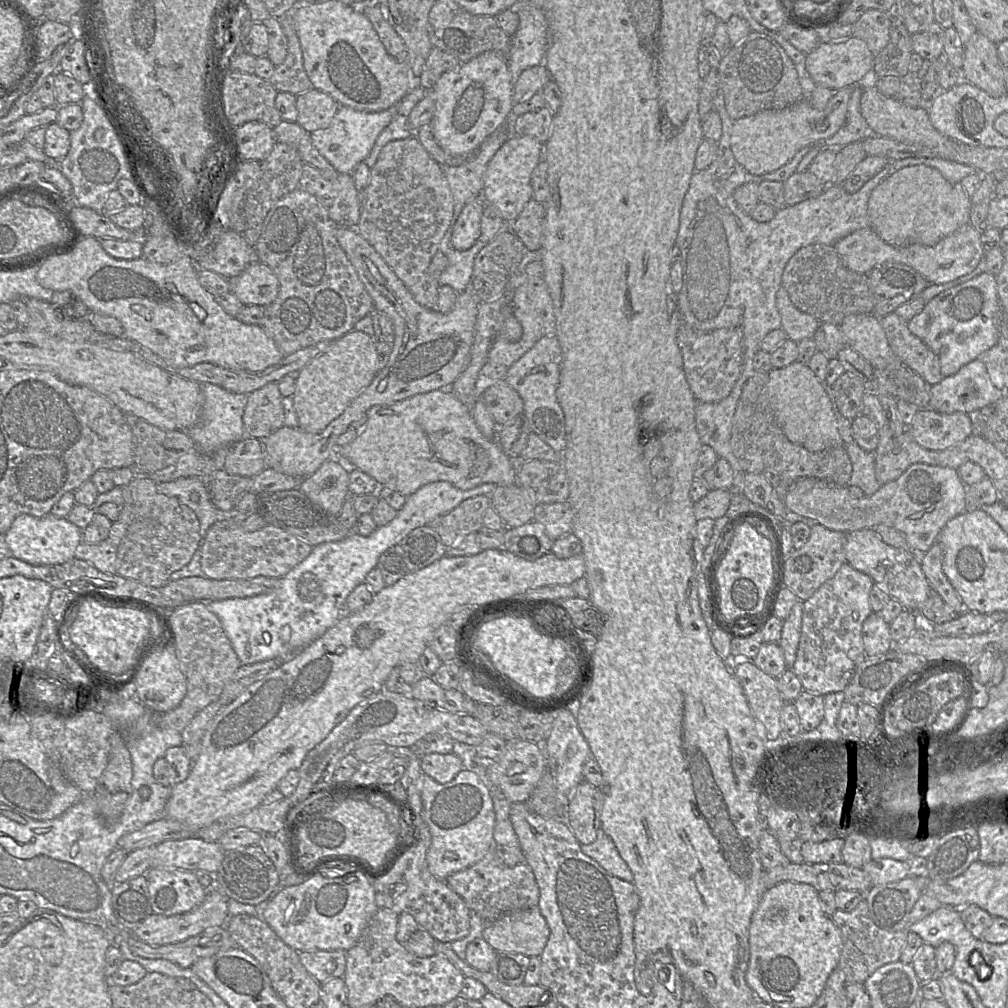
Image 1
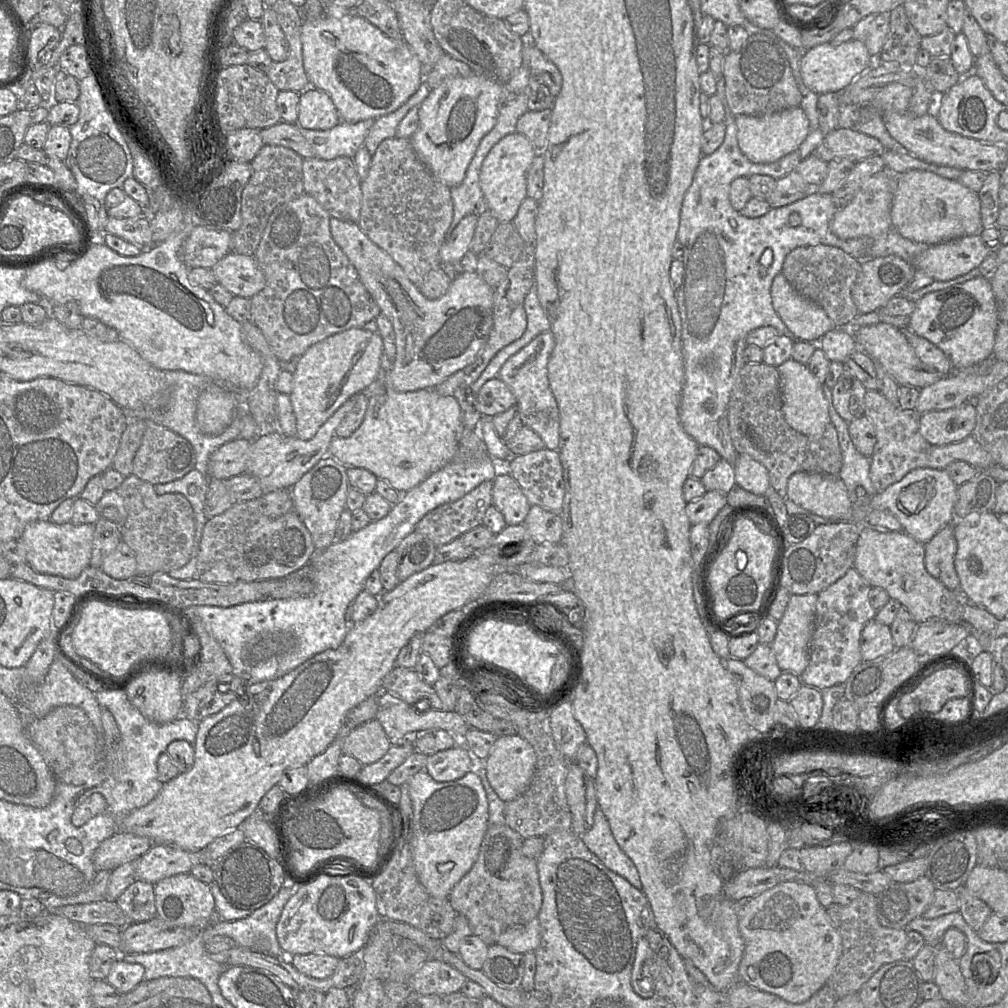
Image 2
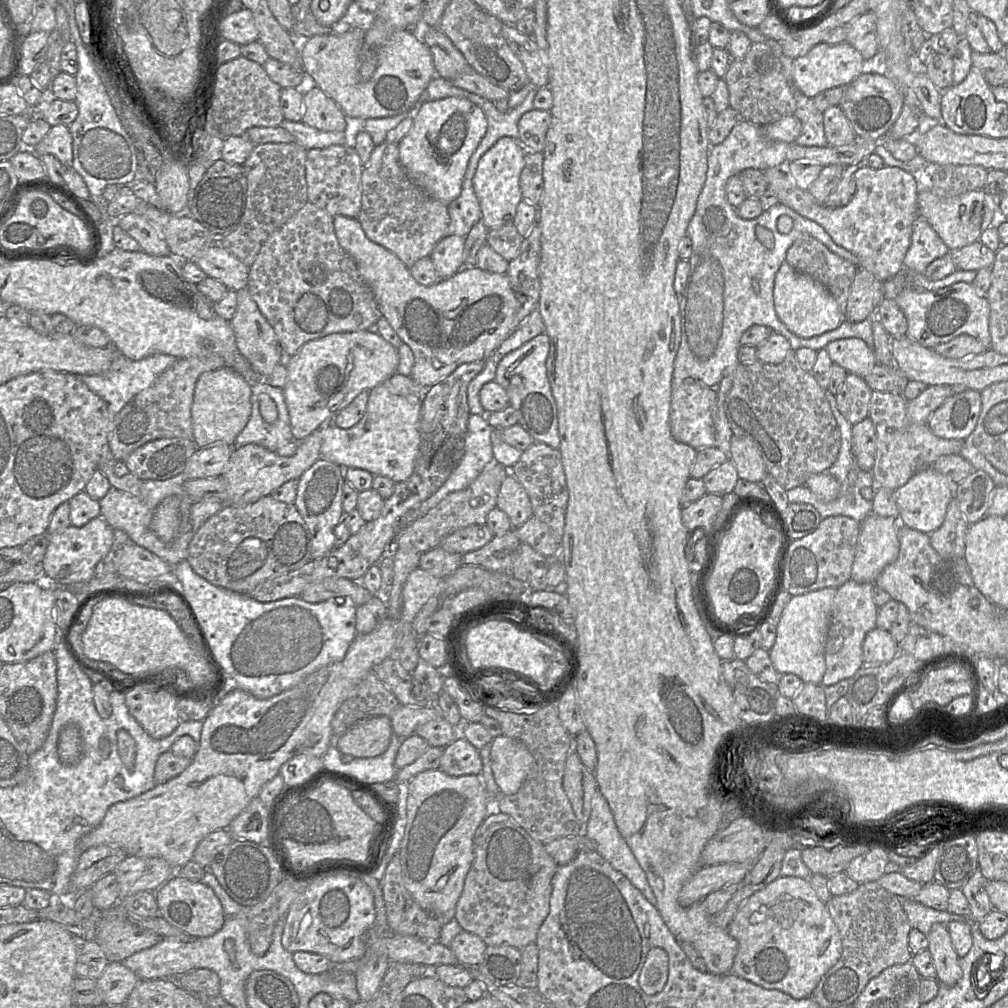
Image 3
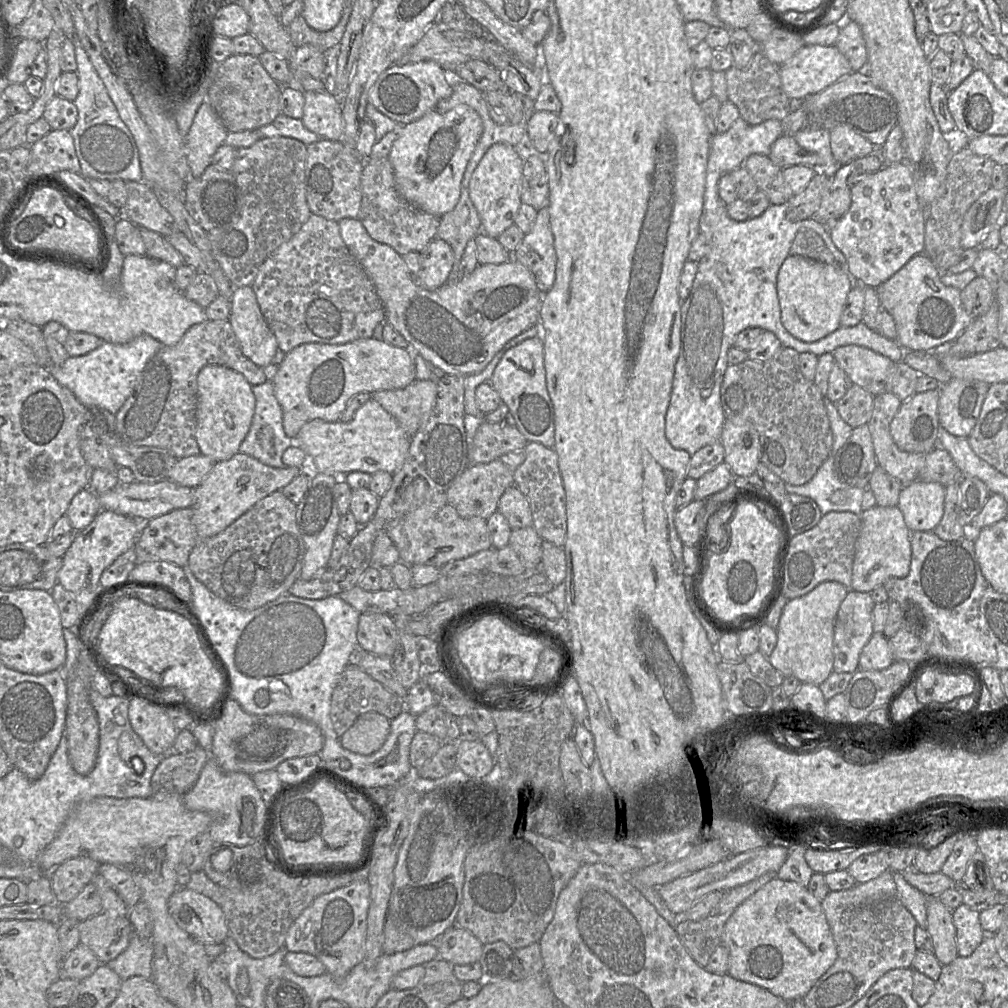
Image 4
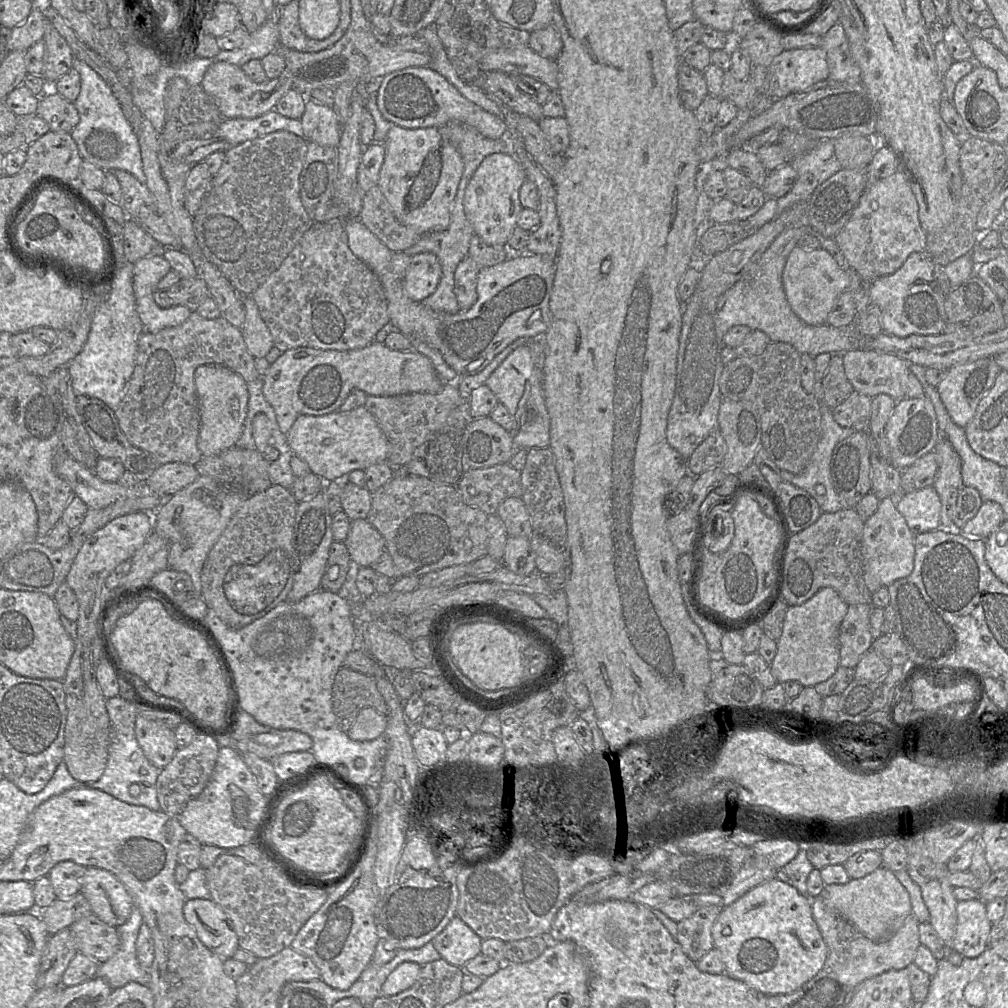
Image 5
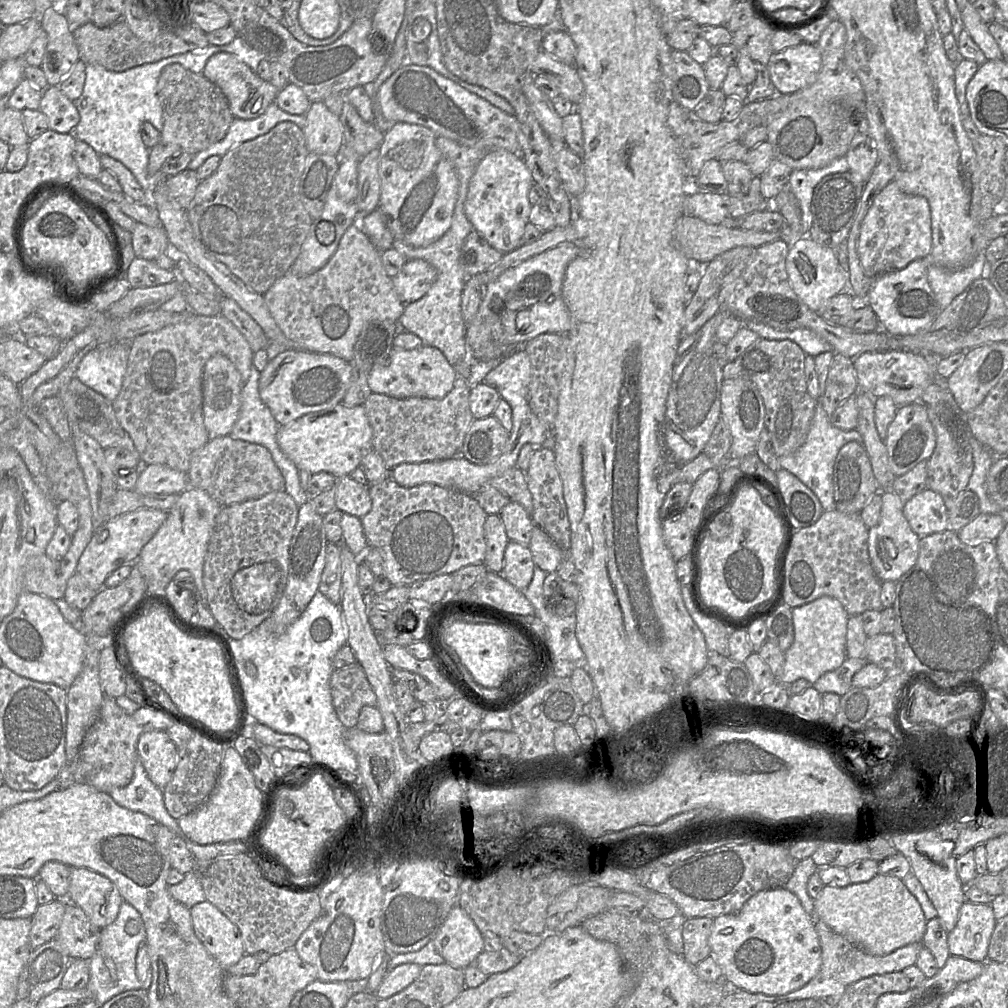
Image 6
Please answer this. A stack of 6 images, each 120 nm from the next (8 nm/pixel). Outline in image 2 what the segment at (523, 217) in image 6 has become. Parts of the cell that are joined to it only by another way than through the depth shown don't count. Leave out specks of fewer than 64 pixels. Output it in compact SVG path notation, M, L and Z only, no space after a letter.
M514 132L500 139L483 160L479 183L483 192L483 207L501 222L512 222L521 202L527 197L526 173L536 156L536 149L522 134Z

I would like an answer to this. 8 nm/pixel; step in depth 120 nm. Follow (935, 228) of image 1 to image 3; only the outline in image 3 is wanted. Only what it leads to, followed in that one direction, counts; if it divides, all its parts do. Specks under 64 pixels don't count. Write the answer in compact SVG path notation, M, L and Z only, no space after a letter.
M921 190L917 196L918 215L923 216L951 249L959 249L979 240L990 226L995 213L995 203L983 190L968 191L950 198L940 198L931 190Z

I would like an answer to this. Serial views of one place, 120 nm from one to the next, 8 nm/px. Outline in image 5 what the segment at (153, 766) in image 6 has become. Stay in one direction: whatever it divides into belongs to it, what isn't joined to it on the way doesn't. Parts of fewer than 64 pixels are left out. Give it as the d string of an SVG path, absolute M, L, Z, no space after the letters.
M138 714L135 735L145 757L158 769L167 766L178 750L174 730Z

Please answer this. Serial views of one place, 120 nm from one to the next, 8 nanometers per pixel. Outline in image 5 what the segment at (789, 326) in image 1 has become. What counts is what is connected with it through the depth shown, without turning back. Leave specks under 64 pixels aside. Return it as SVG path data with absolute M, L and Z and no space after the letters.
M796 246L788 256L782 281L792 311L806 324L818 326L827 323L835 301L849 287L850 275L849 268L840 267L827 250L804 250Z

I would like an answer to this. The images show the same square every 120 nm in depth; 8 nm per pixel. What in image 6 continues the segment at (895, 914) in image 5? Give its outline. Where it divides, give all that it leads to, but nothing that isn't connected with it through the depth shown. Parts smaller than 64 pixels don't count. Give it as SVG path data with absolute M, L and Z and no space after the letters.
M877 874L867 882L850 883L845 887L823 886L814 900L814 914L832 931L872 956L886 956L900 947L920 943L927 923L919 902L909 892L903 881L894 876L881 874Z

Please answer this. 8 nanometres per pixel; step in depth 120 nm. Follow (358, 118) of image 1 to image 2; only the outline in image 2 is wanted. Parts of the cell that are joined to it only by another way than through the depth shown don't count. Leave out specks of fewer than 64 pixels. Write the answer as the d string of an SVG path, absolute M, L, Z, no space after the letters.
M365 119L355 123L341 120L328 130L310 130L300 127L301 134L315 151L315 157L332 160L336 157L353 157L364 145L366 135L375 119Z

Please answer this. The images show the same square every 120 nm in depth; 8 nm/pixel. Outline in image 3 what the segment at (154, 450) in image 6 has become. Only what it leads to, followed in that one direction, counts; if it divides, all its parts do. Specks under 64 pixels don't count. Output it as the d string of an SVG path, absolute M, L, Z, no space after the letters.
M218 355L177 359L149 387L138 392L114 415L111 424L108 444L117 462L124 462L134 450L153 440L192 440L191 408L196 382L202 373L224 367L224 360Z

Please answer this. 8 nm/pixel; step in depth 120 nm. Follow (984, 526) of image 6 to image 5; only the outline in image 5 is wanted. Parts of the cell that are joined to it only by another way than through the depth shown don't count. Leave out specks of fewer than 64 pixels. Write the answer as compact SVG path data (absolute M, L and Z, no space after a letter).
M984 501L976 516L969 520L961 533L974 538L987 538L1005 521L1002 507L993 501Z

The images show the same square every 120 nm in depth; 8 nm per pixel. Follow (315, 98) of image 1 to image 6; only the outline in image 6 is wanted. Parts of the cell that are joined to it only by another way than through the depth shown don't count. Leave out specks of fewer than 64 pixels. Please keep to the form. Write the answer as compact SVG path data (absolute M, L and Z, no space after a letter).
M323 101L312 102L305 114L303 134L309 153L340 156L344 142L339 116L332 113Z

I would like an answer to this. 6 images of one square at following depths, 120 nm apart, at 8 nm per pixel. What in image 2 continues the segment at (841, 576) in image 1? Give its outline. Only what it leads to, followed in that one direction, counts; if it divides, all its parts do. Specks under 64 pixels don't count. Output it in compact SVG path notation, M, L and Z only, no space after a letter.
M852 567L844 576L818 593L815 628L809 644L809 664L799 676L802 684L819 690L845 684L852 671L863 661L860 637L864 626L875 619L876 612L869 601L871 586Z

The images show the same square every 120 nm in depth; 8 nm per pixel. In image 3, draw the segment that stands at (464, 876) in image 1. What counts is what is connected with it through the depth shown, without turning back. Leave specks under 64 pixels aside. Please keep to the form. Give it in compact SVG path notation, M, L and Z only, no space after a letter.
M504 813L489 815L484 819L474 835L473 851L474 860L466 876L463 891L456 905L455 919L464 931L477 935L487 946L509 945L522 950L530 943L535 943L538 930L549 914L552 878L557 871L558 864L545 851L543 843L534 840L511 816Z

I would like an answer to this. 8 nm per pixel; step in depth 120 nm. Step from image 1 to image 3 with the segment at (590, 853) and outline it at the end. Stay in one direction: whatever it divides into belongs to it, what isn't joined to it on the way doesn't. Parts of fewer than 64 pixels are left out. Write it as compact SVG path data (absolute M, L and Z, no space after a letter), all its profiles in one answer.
M597 790L591 801L591 812L588 822L583 827L583 834L595 843L595 851L600 854L615 870L622 873L641 891L644 897L656 907L657 899L647 880L647 876L626 841L620 835L612 812L603 795Z

